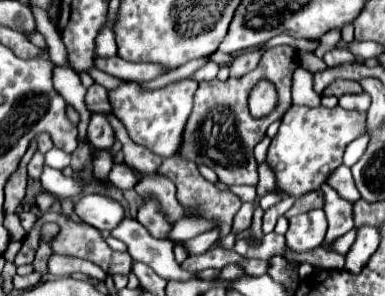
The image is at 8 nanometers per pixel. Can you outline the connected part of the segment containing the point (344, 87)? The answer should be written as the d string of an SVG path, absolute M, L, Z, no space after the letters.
M339 79L339 81L333 81L333 83L321 93L321 97L329 97L329 95L341 97L341 95L347 95L347 93L363 93L363 87L361 87L357 81L343 81L343 79Z

